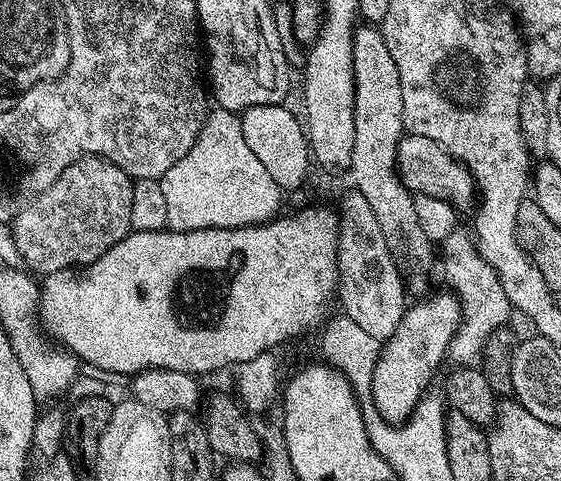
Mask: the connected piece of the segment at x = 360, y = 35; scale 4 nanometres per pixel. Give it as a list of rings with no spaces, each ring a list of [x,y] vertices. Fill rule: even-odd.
[[[371,24],[356,25],[353,36],[353,76],[354,143],[349,175],[355,181],[352,182],[354,189],[359,190],[365,200],[369,200],[373,216],[377,216],[377,224],[381,224],[381,232],[385,232],[391,255],[405,275],[406,285],[423,296],[428,293],[427,273],[431,270],[433,244],[417,220],[415,195],[399,179],[399,141],[405,136],[401,76],[397,72],[397,64],[393,64],[393,56],[389,56],[382,29]]]

